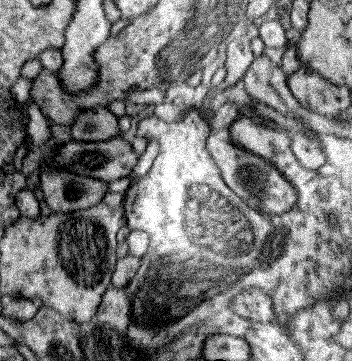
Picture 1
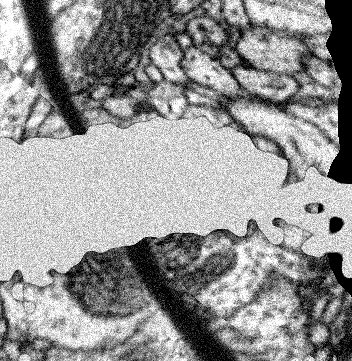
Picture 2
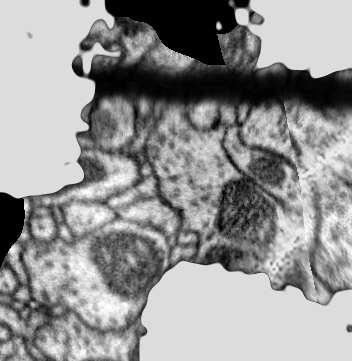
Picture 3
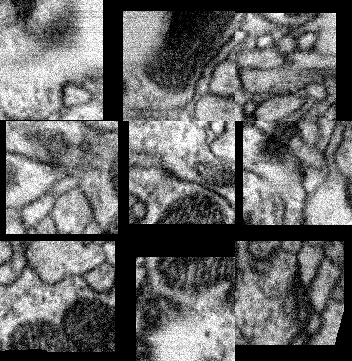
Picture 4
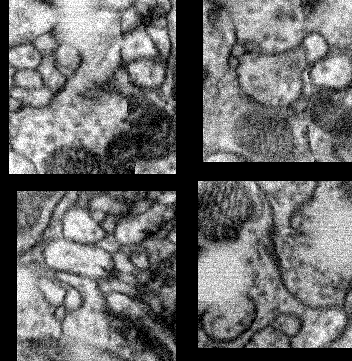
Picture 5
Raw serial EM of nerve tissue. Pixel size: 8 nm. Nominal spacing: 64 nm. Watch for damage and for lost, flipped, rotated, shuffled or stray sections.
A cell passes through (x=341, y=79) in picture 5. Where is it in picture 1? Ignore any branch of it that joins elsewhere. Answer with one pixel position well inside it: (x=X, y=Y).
(x=99, y=124)

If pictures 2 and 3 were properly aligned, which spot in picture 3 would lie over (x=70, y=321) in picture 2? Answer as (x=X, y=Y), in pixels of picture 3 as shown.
(x=92, y=300)

